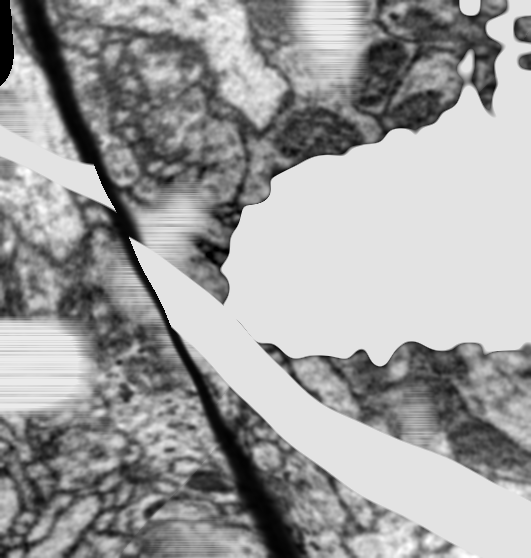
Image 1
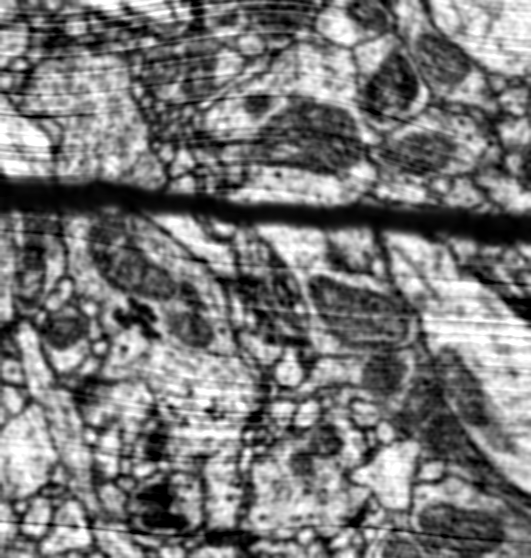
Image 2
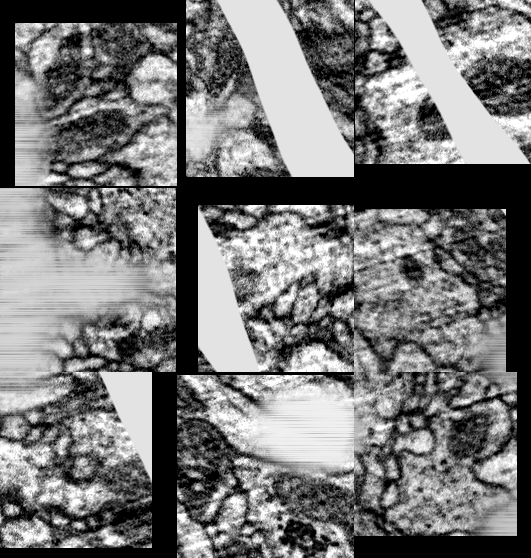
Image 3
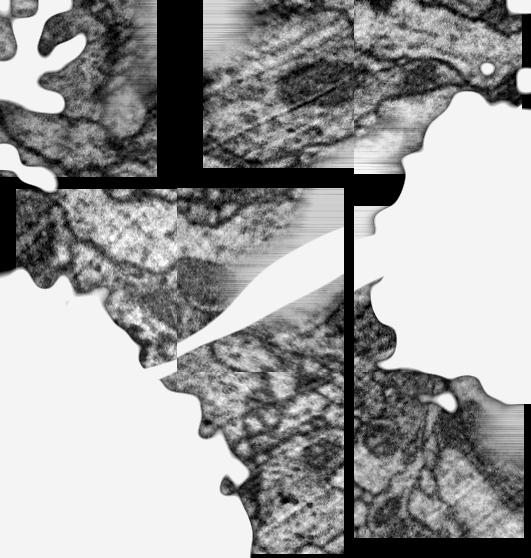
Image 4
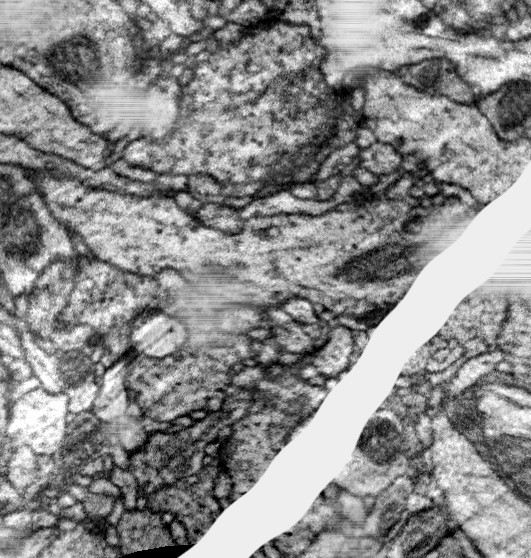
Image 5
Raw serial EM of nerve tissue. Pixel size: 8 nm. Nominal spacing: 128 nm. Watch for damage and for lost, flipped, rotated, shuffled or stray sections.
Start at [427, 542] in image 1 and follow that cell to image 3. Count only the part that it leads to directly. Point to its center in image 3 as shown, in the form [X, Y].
[239, 113]

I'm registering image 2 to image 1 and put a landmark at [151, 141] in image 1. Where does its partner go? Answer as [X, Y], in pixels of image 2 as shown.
[171, 162]

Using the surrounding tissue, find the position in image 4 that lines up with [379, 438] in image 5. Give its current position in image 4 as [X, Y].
[374, 431]

